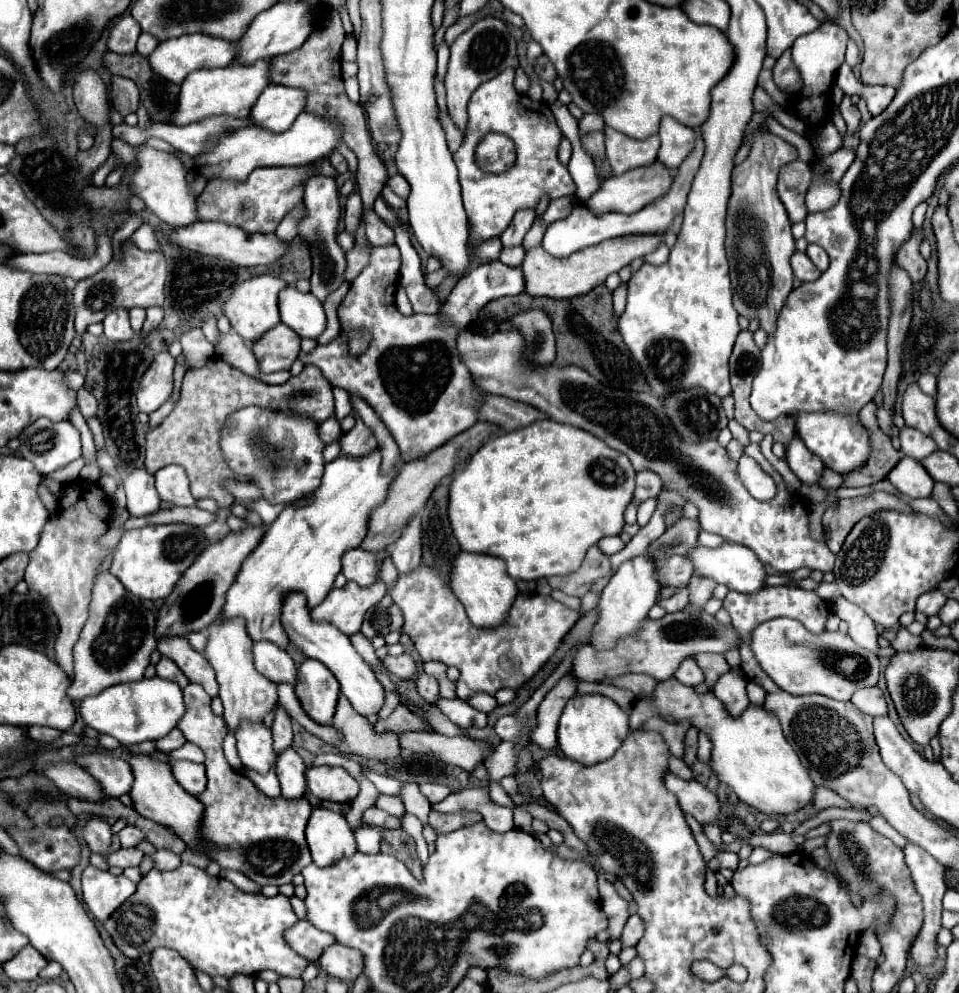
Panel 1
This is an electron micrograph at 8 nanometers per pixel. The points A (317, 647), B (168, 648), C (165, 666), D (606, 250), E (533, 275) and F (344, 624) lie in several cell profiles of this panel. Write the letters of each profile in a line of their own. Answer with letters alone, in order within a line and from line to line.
A
B
C
D E
F

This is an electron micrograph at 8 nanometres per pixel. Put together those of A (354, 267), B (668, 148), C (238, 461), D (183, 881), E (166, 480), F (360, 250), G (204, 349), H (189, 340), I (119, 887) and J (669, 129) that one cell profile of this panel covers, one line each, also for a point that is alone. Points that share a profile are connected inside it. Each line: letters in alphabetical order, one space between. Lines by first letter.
A F
B J
C
D
E
G H
I

